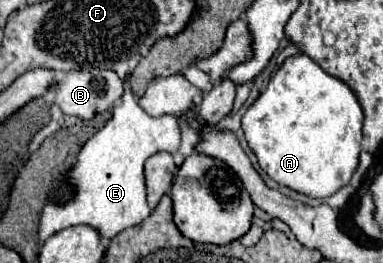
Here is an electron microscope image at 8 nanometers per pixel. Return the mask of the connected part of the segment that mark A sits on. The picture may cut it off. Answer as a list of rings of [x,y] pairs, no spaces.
[[[296,54],[284,60],[284,64],[272,76],[268,88],[246,110],[242,118],[242,130],[248,146],[258,158],[260,168],[272,180],[312,198],[326,198],[346,186],[358,166],[358,154],[362,150],[362,120],[362,106],[350,86],[340,78],[324,72],[306,54]]]

